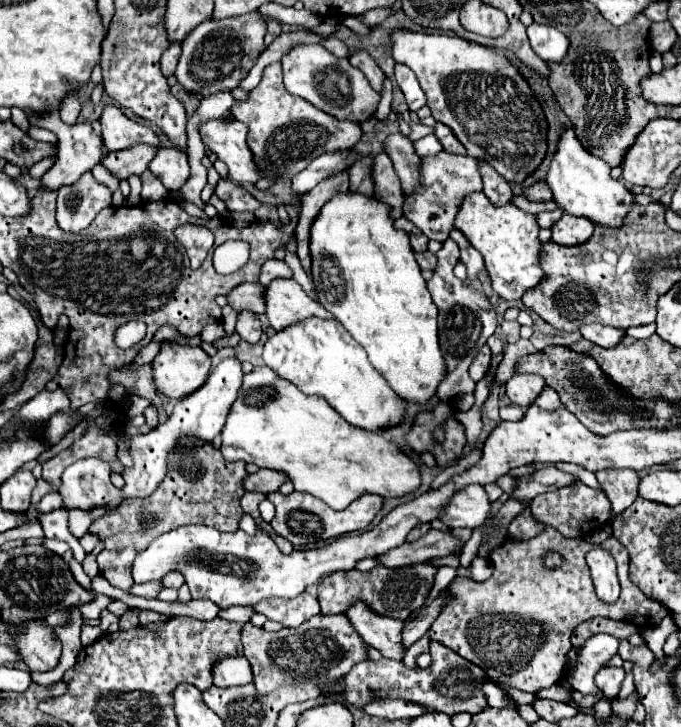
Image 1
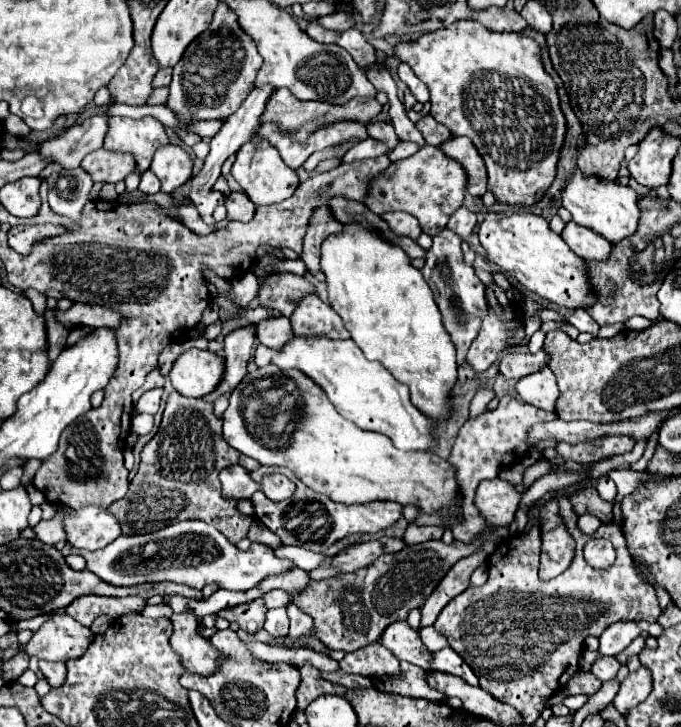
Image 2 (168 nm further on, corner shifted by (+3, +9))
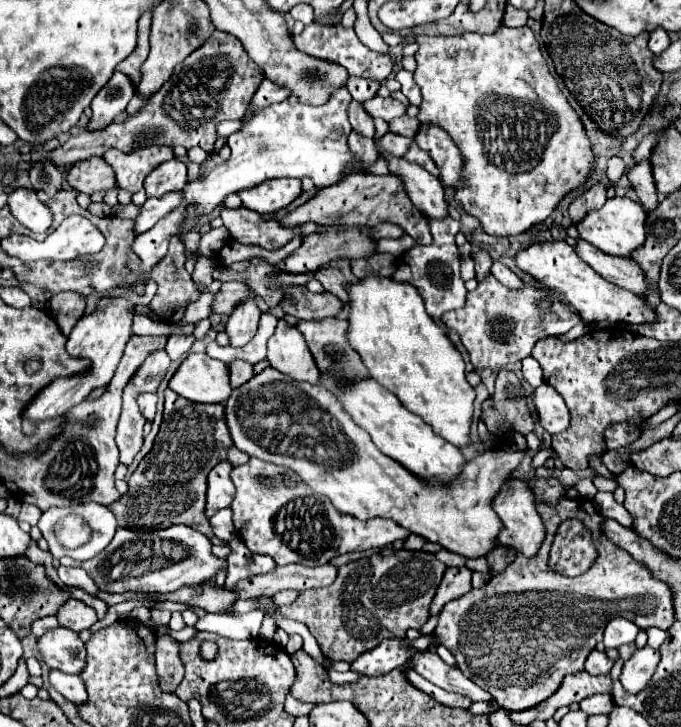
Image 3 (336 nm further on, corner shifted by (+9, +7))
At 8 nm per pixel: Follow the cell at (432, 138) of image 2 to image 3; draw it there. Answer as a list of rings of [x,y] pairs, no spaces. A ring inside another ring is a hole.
[[[402,115],[402,117],[394,119],[394,121],[390,121],[388,125],[390,125],[392,133],[398,133],[398,135],[404,135],[404,137],[410,137],[410,139],[414,139],[416,131],[420,129],[420,121],[410,119],[408,115]]]

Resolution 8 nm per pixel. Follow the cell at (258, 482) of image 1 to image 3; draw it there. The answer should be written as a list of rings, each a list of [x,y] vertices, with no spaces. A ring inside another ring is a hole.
[[[228,461],[218,463],[210,475],[208,475],[208,503],[206,503],[206,515],[212,517],[216,511],[230,507],[234,499],[234,485],[230,479],[232,465]]]

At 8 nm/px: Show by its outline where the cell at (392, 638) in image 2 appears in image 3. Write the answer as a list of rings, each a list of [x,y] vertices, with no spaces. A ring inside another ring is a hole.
[[[428,649],[426,651],[412,651],[412,657],[410,657],[408,663],[412,665],[412,669],[418,675],[422,675],[430,683],[434,683],[434,685],[438,685],[438,687],[442,687],[446,691],[464,695],[470,701],[490,701],[492,699],[474,681],[464,677],[462,671],[458,671],[458,667],[446,665],[436,653],[432,653]]]

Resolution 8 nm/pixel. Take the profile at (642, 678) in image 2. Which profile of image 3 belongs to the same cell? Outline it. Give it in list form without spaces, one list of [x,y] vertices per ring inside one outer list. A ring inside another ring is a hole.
[[[648,645],[642,649],[636,649],[636,653],[622,667],[620,683],[622,683],[624,691],[628,691],[632,695],[642,691],[648,685],[648,681],[652,679],[658,661],[660,661],[660,653],[656,649],[652,649]]]

